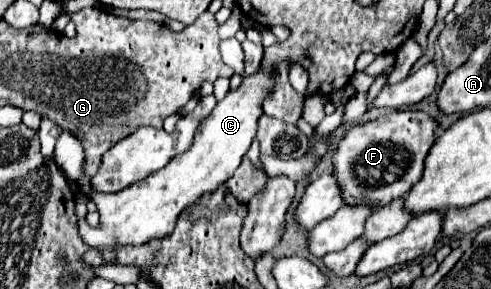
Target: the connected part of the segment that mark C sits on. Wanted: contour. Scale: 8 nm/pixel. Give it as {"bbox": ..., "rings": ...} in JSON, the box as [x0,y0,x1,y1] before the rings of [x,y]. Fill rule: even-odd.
{"bbox":[76,71,273,249],"rings":[[[257,71],[255,75],[247,77],[237,91],[227,93],[227,97],[217,103],[211,115],[201,121],[191,149],[169,161],[163,169],[155,171],[151,177],[145,177],[143,181],[129,185],[117,195],[99,193],[91,187],[89,199],[97,205],[103,227],[93,229],[86,221],[86,204],[77,201],[76,213],[83,241],[91,247],[113,249],[115,245],[141,245],[151,239],[169,235],[175,229],[177,217],[185,209],[193,207],[205,193],[213,193],[217,187],[221,187],[239,167],[243,155],[247,153],[255,137],[257,119],[263,115],[261,103],[269,93],[271,85],[273,77],[265,77],[263,71]]]}

